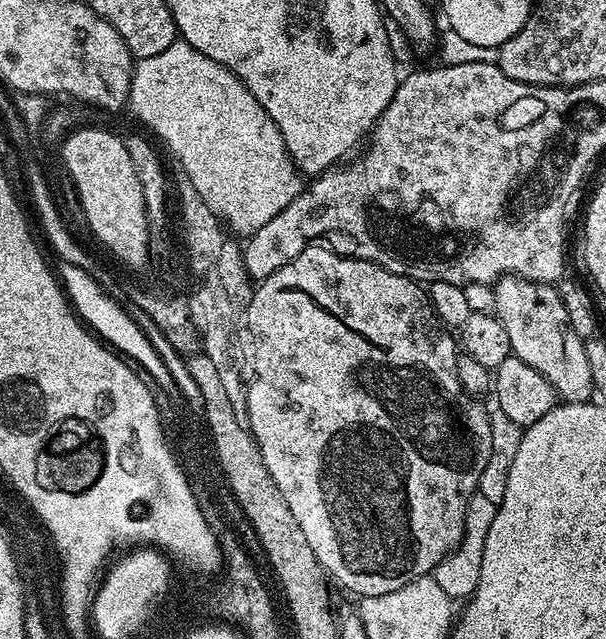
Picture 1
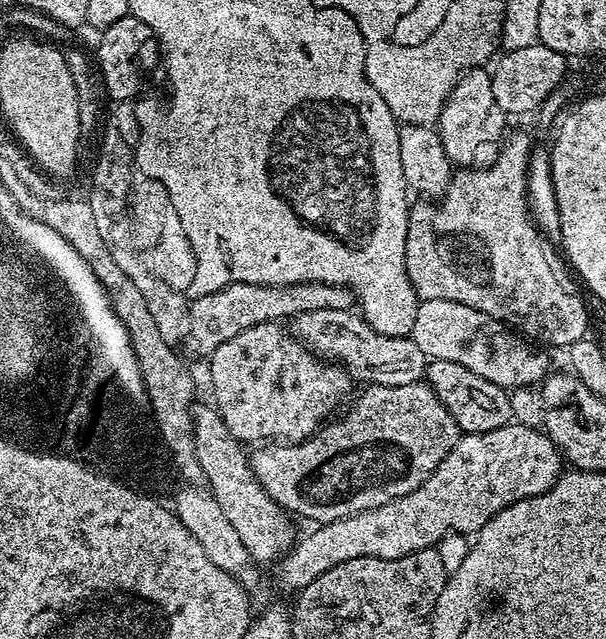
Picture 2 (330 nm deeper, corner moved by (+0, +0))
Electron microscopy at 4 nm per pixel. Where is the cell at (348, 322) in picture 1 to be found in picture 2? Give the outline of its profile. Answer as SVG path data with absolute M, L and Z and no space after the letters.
M280 322L259 324L250 326L250 330L242 330L242 334L230 338L230 342L222 342L222 346L212 352L207 364L215 409L226 426L230 426L230 434L248 446L257 442L295 442L310 438L326 422L331 421L353 395L354 380L348 371L335 362L317 358Z

